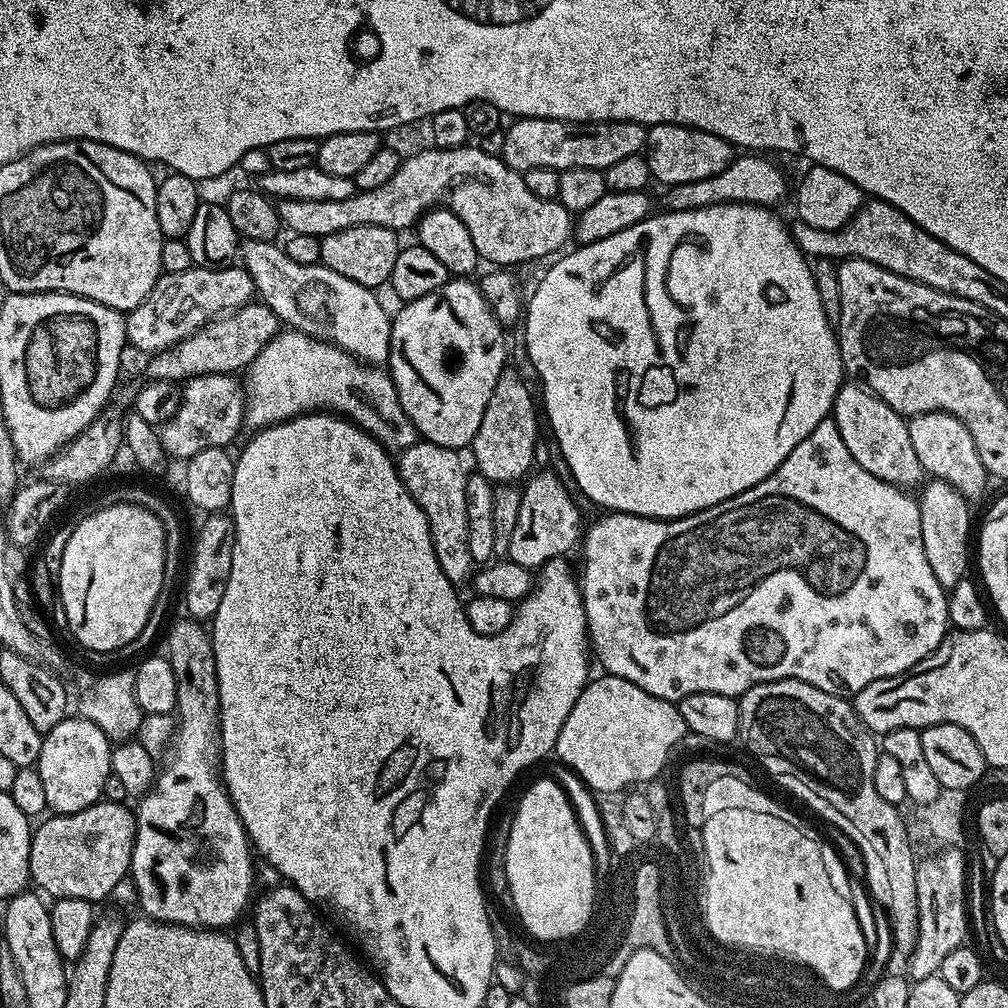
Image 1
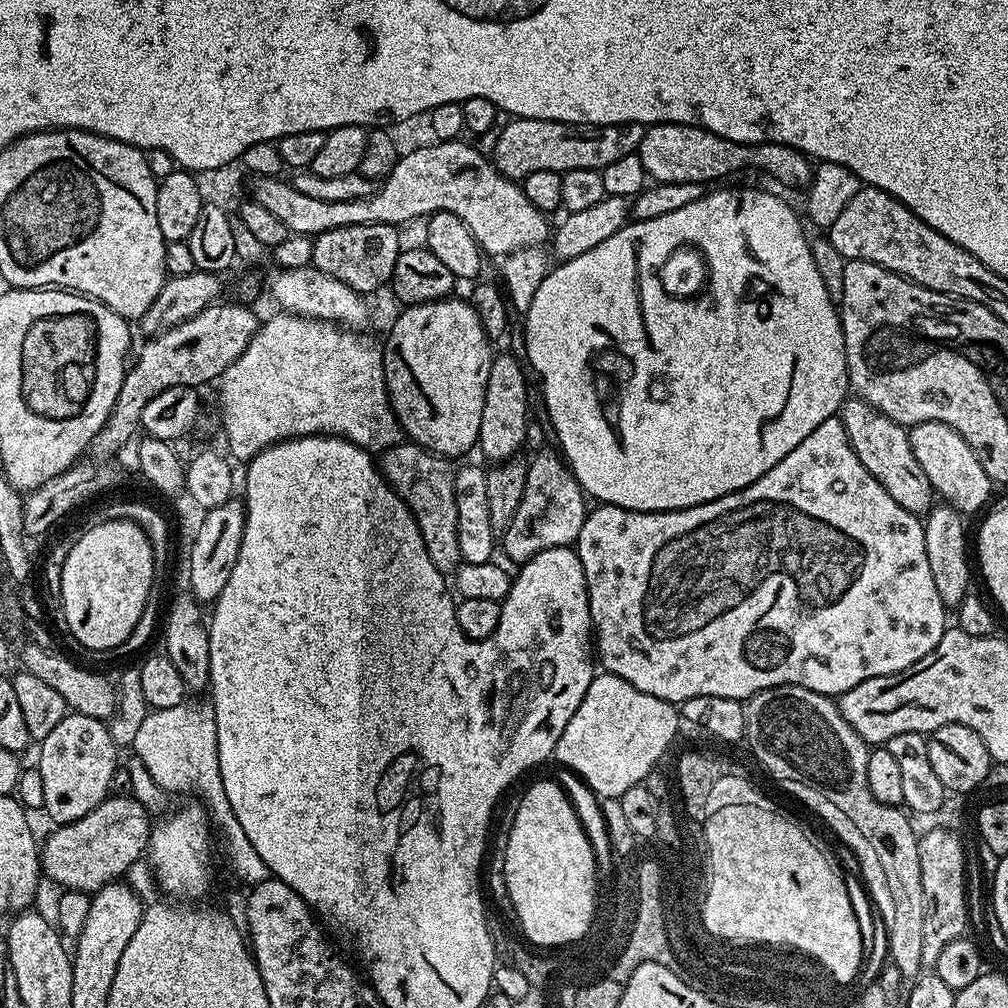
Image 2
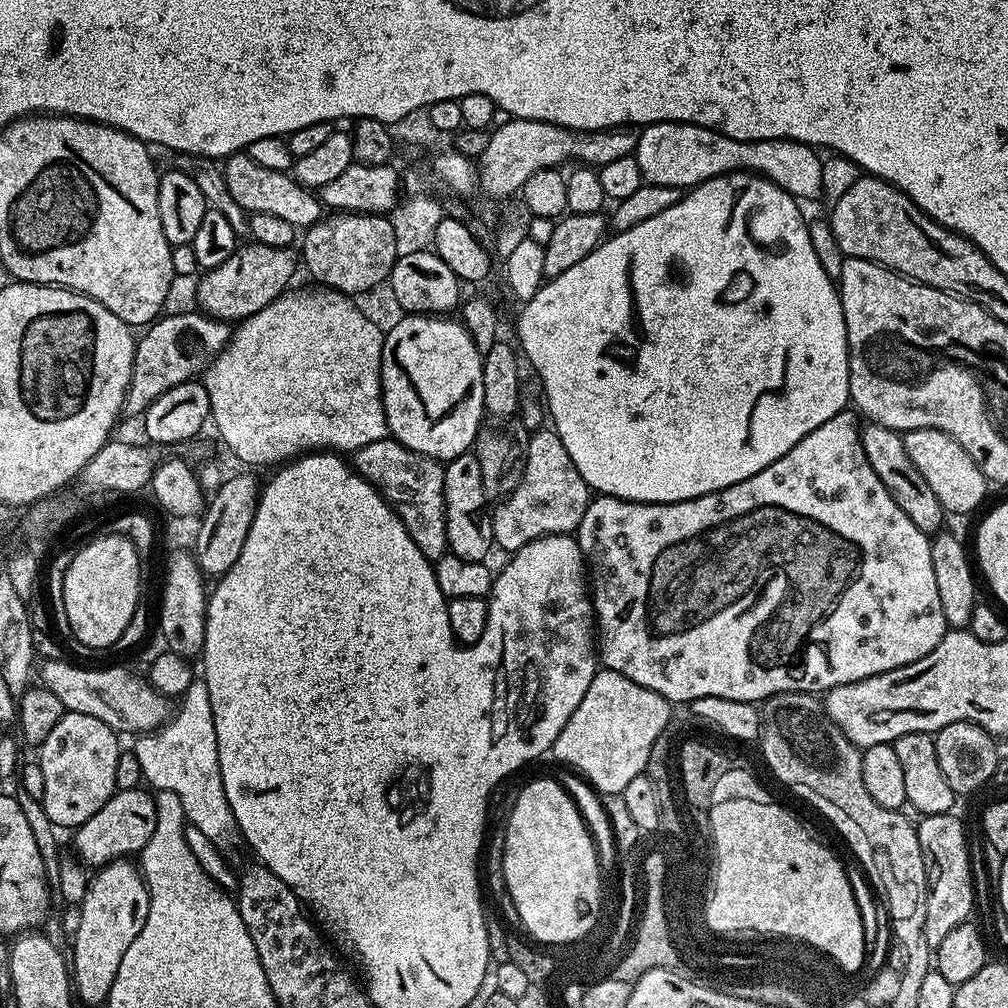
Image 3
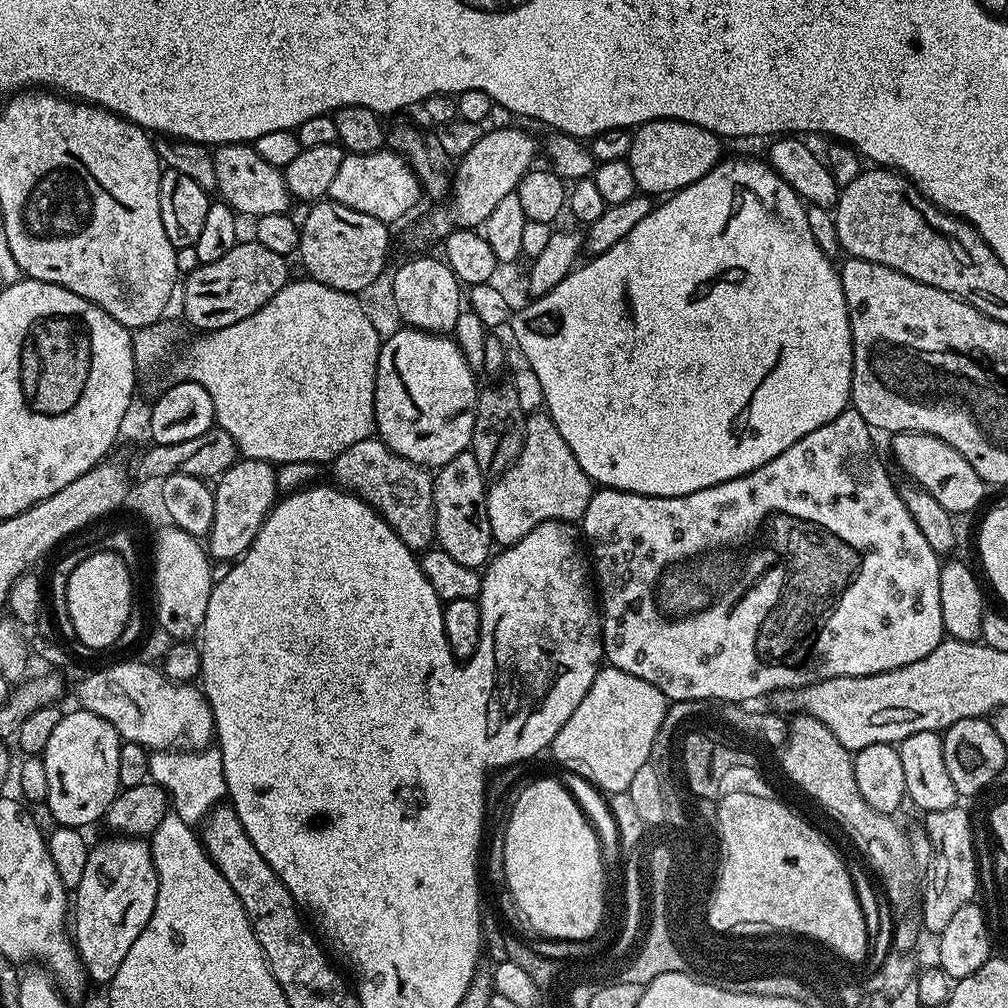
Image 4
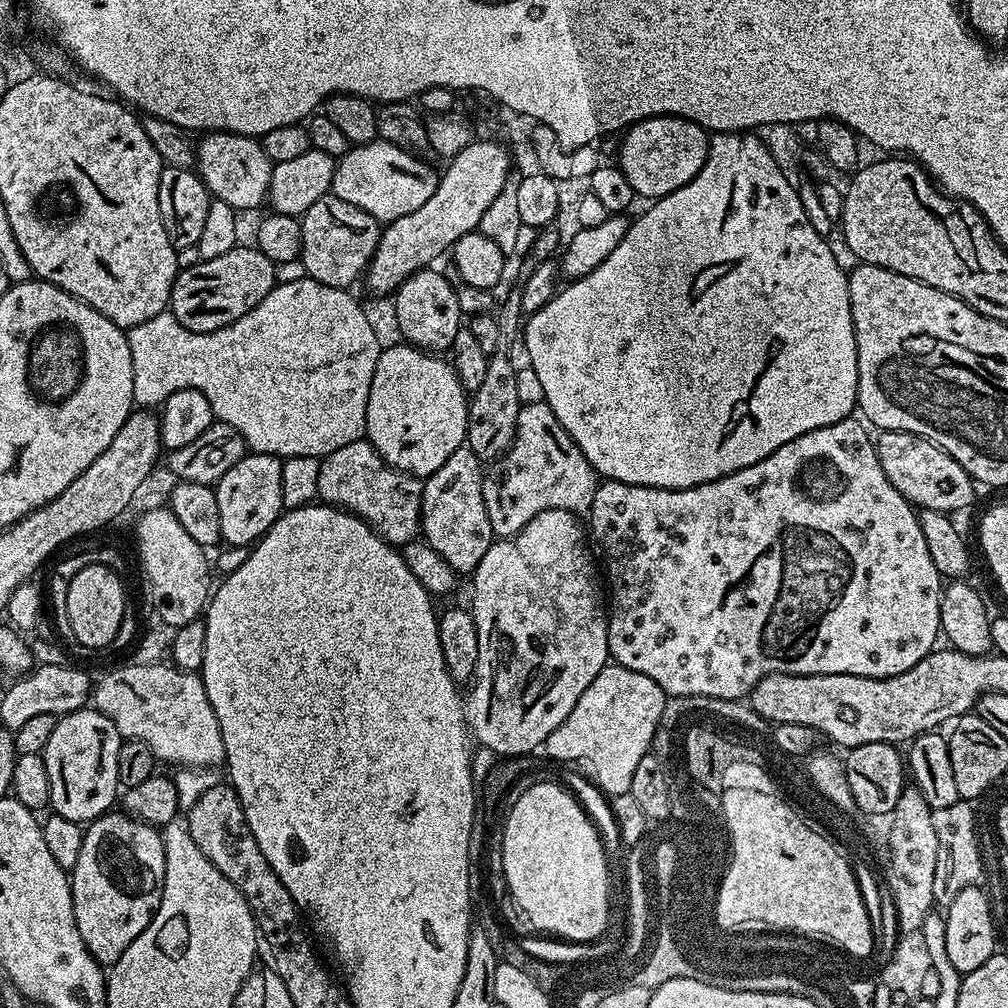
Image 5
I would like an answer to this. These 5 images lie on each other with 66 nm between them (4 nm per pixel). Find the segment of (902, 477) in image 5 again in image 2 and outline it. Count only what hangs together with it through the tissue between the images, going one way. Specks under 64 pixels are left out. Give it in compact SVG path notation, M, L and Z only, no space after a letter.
M935 420L911 425L908 428L908 437L910 438L910 450L914 450L914 458L918 458L918 466L922 466L926 478L930 478L933 493L941 501L952 505L961 514L969 514L968 512L978 511L991 498L994 481L988 477L986 470L982 470L982 462L978 462L974 450L970 450L966 438L962 438L962 434L958 434L958 430Z

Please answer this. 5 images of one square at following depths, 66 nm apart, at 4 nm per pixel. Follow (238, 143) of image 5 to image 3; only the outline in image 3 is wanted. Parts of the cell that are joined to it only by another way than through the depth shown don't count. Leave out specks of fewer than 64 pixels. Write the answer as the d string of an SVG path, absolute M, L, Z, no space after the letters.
M237 154L223 161L226 186L230 186L230 194L234 194L234 202L242 206L245 213L261 212L275 214L285 222L290 222L298 230L307 230L322 218L322 205L315 191L297 184L288 172L266 170L266 166L258 166L247 154Z

